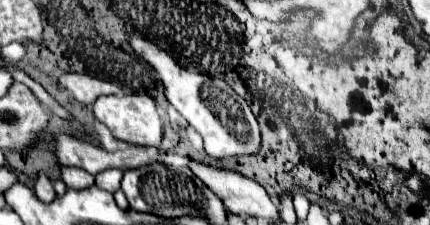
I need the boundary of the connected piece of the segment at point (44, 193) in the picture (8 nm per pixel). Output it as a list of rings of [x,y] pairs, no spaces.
[[[40,174],[38,176],[38,180],[36,180],[36,186],[34,186],[34,192],[36,192],[36,198],[40,200],[40,202],[52,202],[54,198],[56,198],[56,194],[54,194],[54,188],[52,188],[52,184],[48,182],[48,178],[44,176],[44,174]]]

